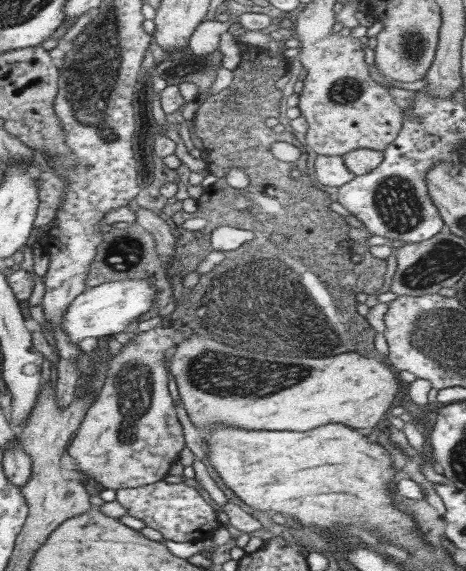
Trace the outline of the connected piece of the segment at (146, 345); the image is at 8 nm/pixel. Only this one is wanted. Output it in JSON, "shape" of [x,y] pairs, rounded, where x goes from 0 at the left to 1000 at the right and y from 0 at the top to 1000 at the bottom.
{"shape":[[[341,573],[290,585],[285,595],[264,604],[260,618],[236,627],[232,657],[204,704],[176,732],[170,753],[152,771],[146,793],[167,811],[170,834],[200,839],[227,856],[285,856],[350,841],[363,820],[382,806],[397,783],[393,751],[382,737],[371,695],[363,688],[363,653],[354,618],[378,604],[367,590],[350,587]]]}

